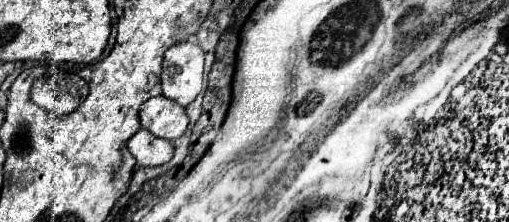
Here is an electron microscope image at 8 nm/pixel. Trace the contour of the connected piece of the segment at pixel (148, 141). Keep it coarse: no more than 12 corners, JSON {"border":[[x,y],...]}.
{"border":[[140,129],[128,143],[138,167],[164,165],[172,141]]}

